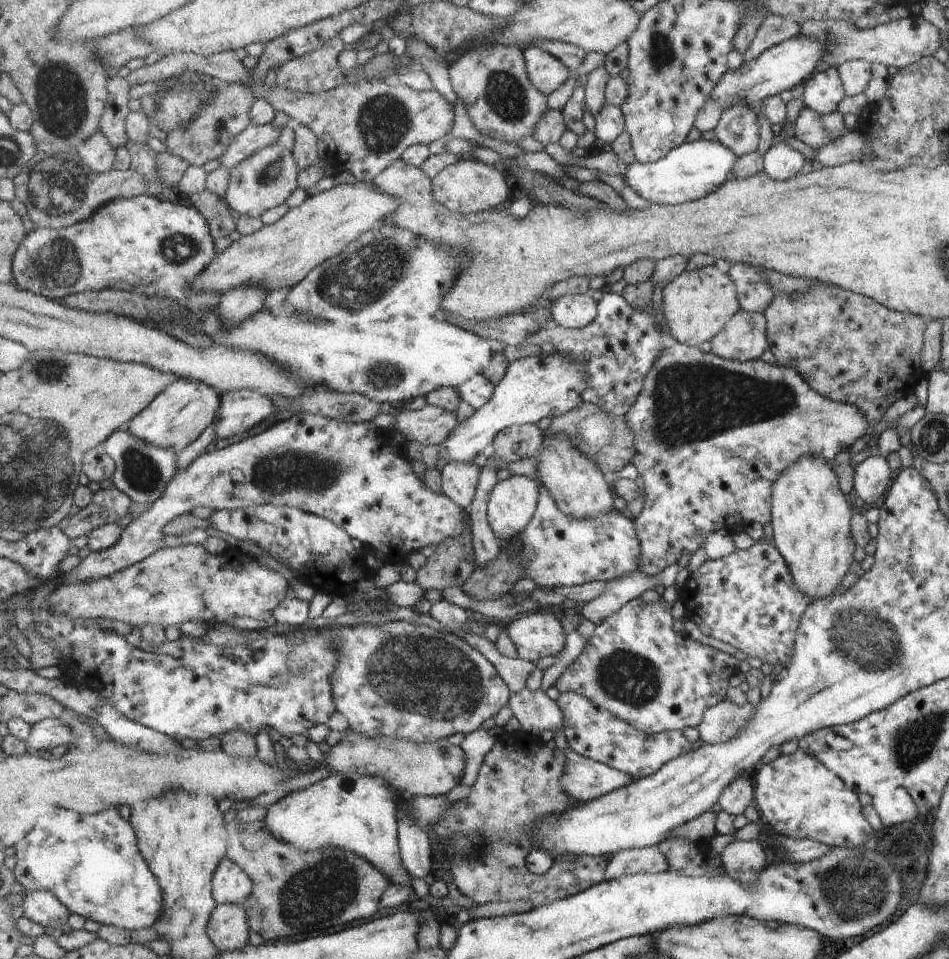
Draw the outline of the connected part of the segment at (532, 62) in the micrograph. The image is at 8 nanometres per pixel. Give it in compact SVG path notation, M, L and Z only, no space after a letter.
M538 46L527 48L524 58L531 81L547 96L555 93L574 75L565 62Z

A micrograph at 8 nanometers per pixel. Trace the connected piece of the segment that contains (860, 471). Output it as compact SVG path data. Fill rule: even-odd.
M881 456L869 457L854 466L852 489L866 507L878 504L890 484L891 472Z

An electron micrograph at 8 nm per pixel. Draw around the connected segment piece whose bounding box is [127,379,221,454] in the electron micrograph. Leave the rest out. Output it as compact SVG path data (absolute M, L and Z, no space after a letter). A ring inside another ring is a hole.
M185 379L184 382L173 383L127 425L127 431L140 440L173 448L176 454L183 452L187 445L203 434L203 430L213 422L215 412L221 404L221 393L197 380Z

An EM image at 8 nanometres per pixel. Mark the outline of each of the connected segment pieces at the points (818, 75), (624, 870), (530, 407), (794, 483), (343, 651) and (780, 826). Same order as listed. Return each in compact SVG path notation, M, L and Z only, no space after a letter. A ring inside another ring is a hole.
M833 67L811 74L802 85L803 106L819 115L836 112L839 102L844 98L837 70Z
M658 846L626 849L615 853L608 865L606 880L611 881L634 873L661 873L669 871L667 856Z
M557 351L550 356L542 353L537 357L514 361L496 386L492 400L470 418L458 423L448 440L439 445L437 462L471 463L481 454L488 455L497 436L507 428L536 423L543 418L553 420L568 414L583 403L582 392L590 380L589 370L580 361Z
M818 455L799 456L772 483L771 546L788 567L794 588L810 602L831 595L844 575L851 572L855 546L849 529L852 504L845 497L831 464Z
M390 621L378 625L333 626L323 629L340 654L332 678L333 701L355 733L377 739L396 737L418 744L433 743L457 734L480 730L485 720L508 707L511 690L498 669L479 650L451 633L441 633L411 622Z
M799 748L793 754L780 754L769 764L762 765L754 773L753 805L758 814L765 818L773 832L791 839L808 839L825 847L853 847L863 845L872 834L878 834L862 816L857 796L845 788L845 784L834 776L823 764Z

